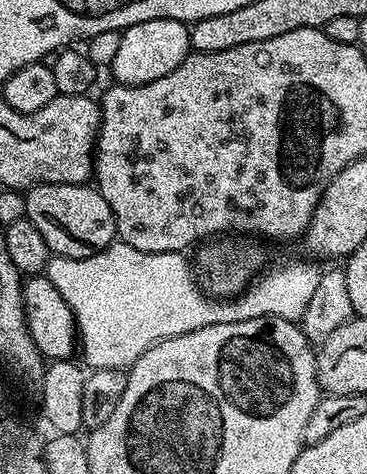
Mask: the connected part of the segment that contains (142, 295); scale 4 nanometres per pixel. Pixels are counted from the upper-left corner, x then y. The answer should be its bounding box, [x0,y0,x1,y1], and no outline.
[47,241,323,369]

